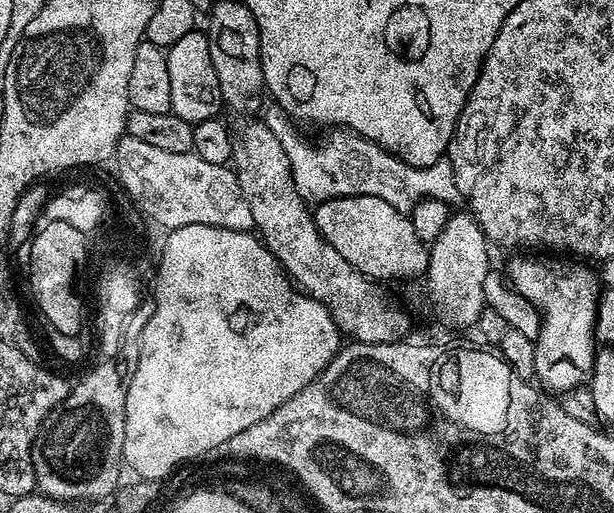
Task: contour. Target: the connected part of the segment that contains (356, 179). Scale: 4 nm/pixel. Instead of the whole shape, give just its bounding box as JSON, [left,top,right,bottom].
[264,105,459,213]

